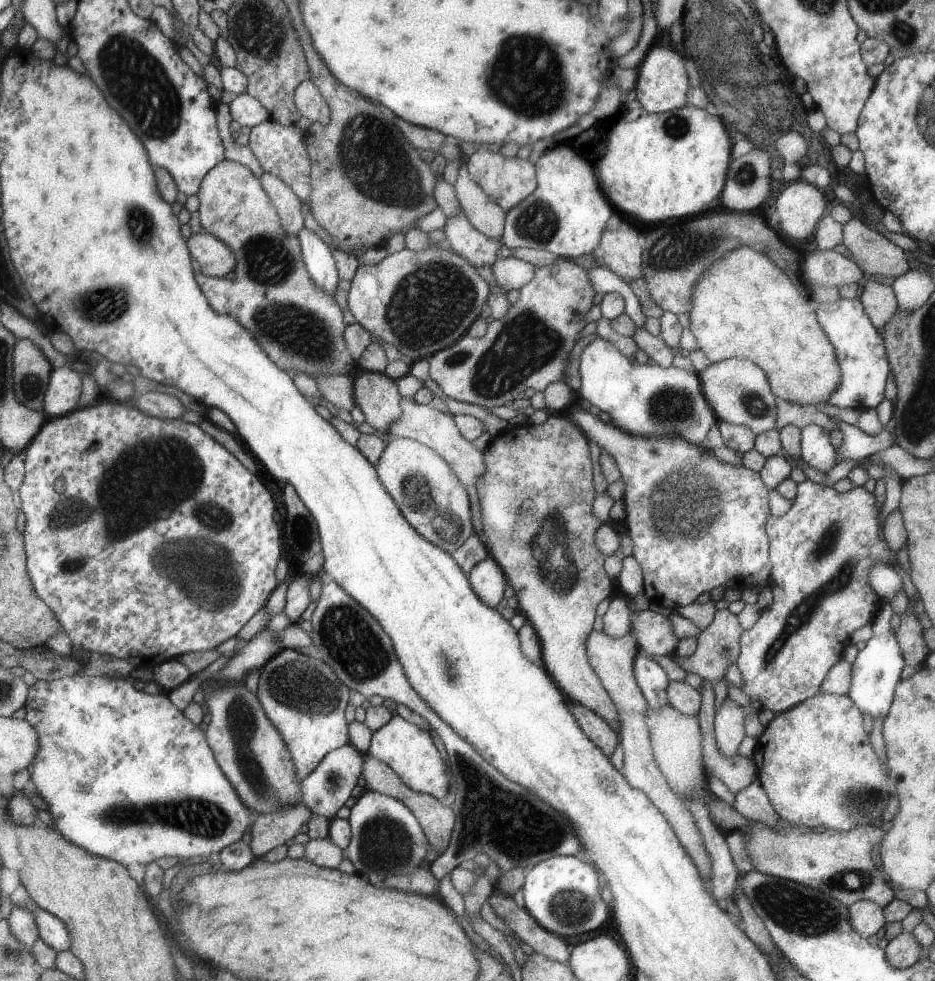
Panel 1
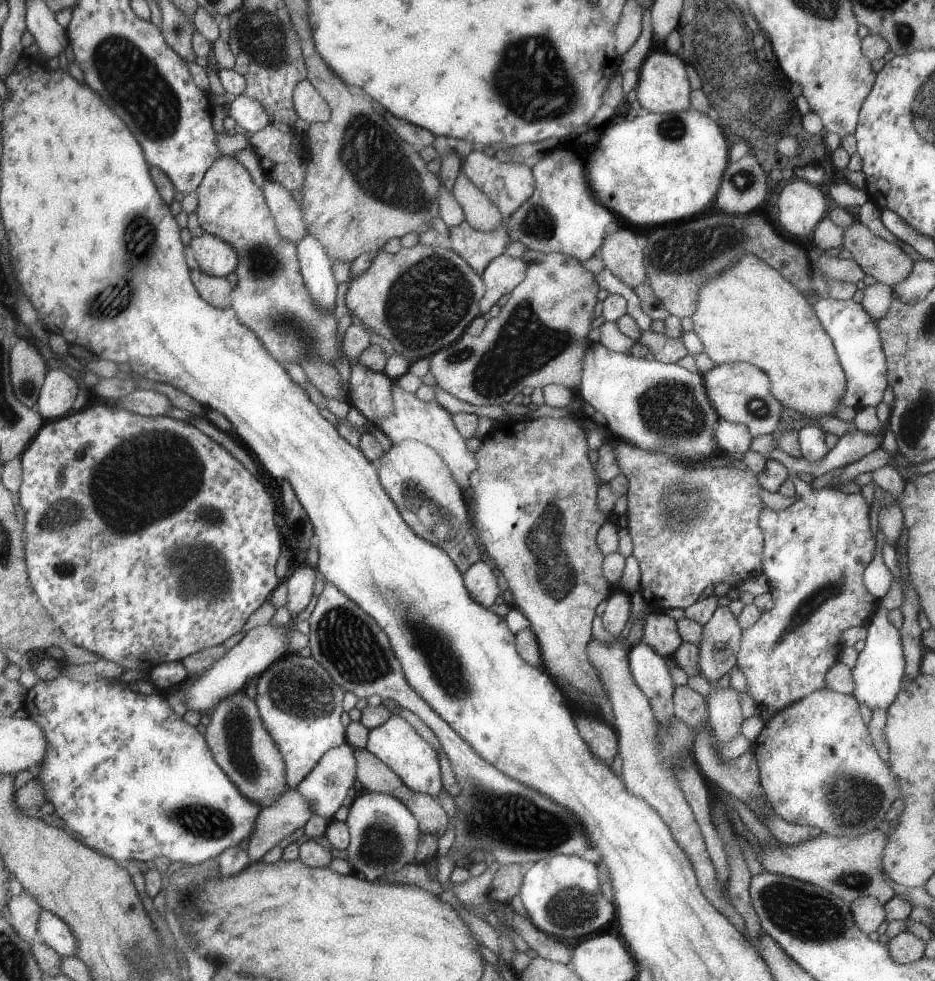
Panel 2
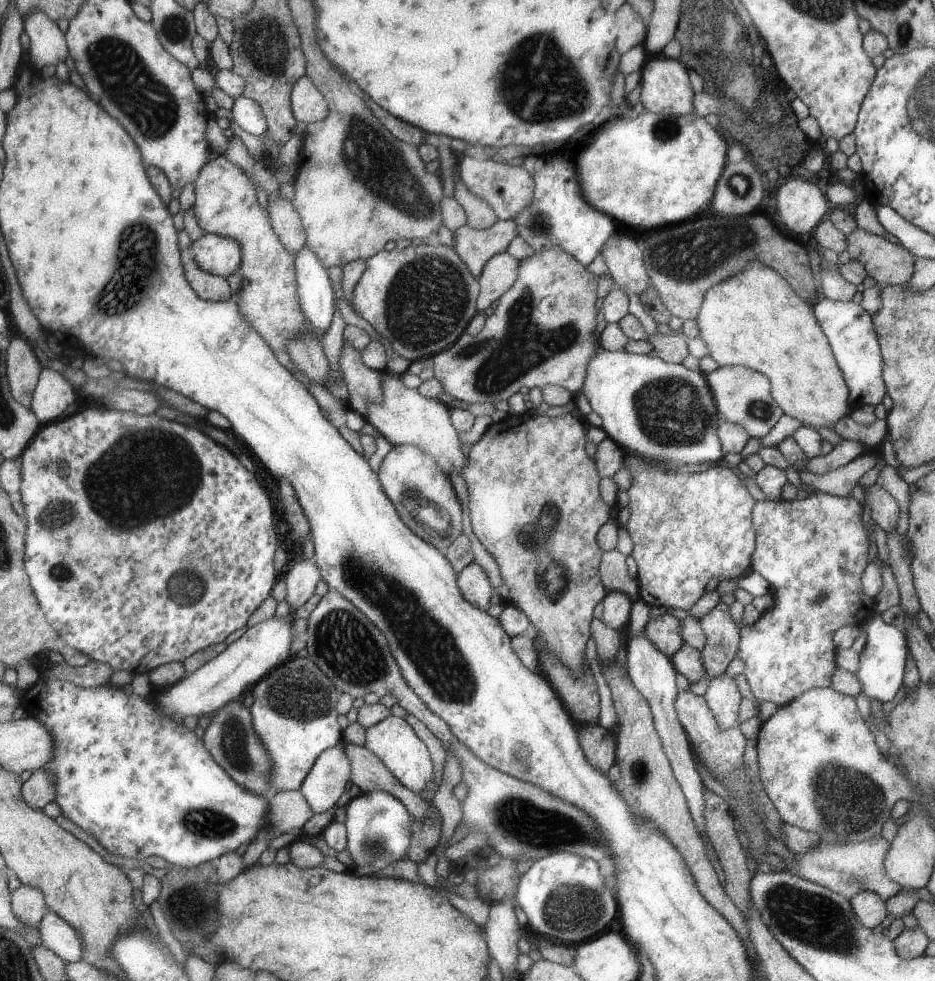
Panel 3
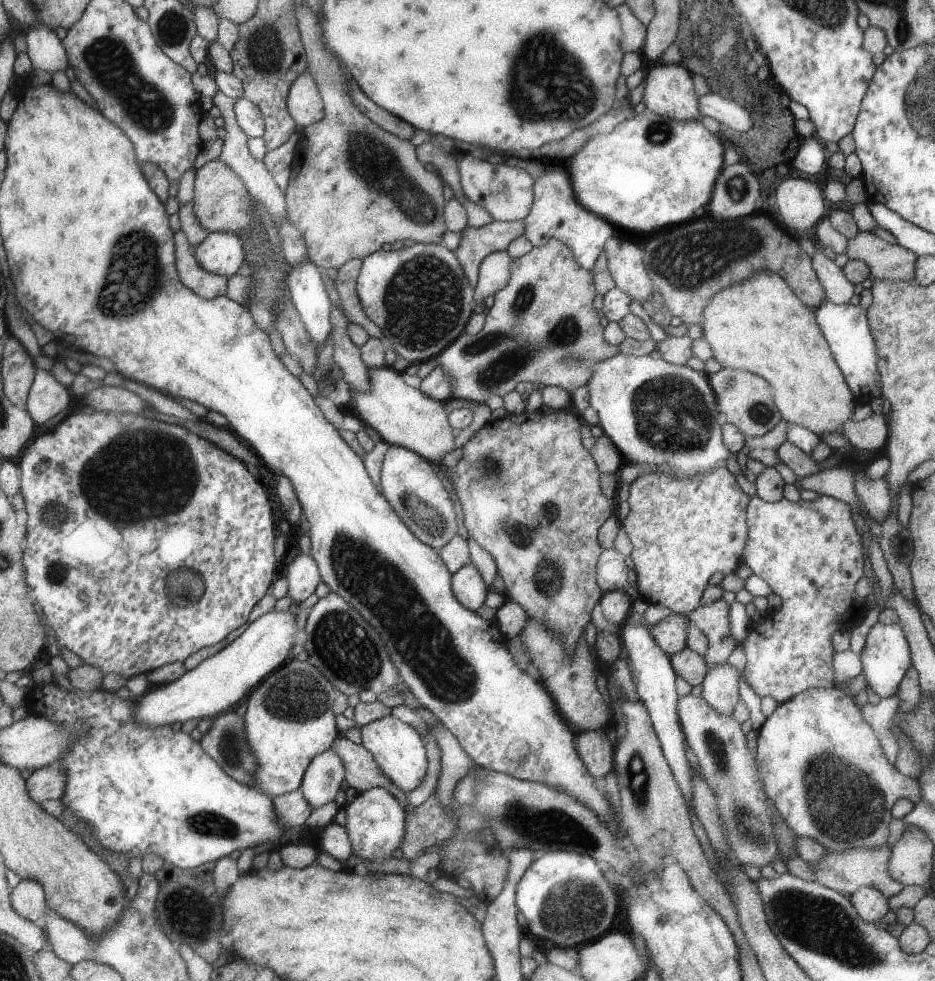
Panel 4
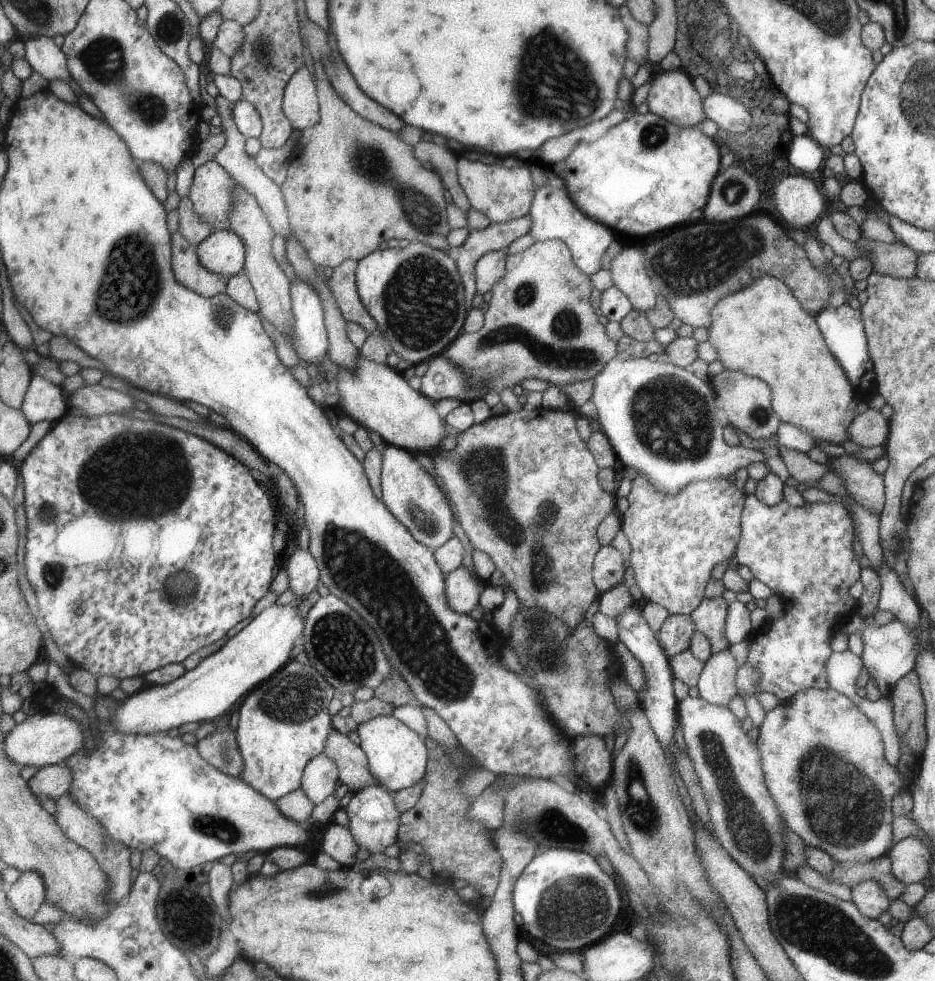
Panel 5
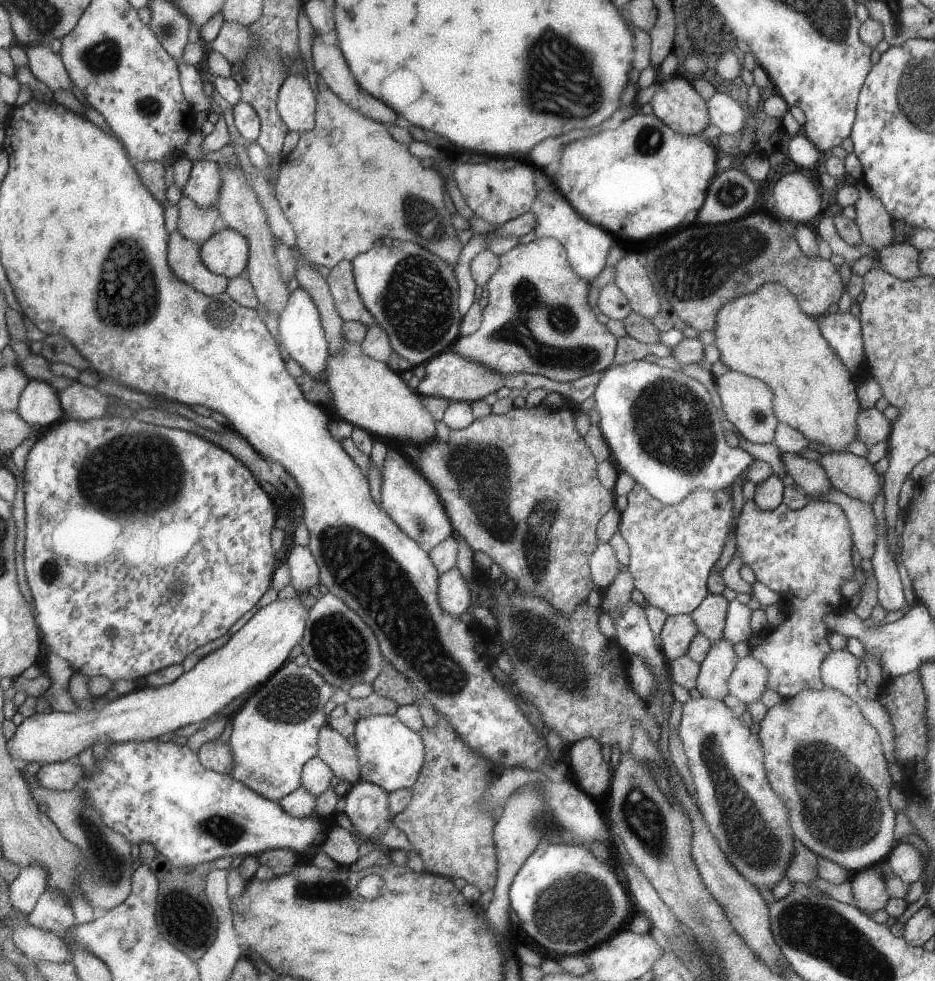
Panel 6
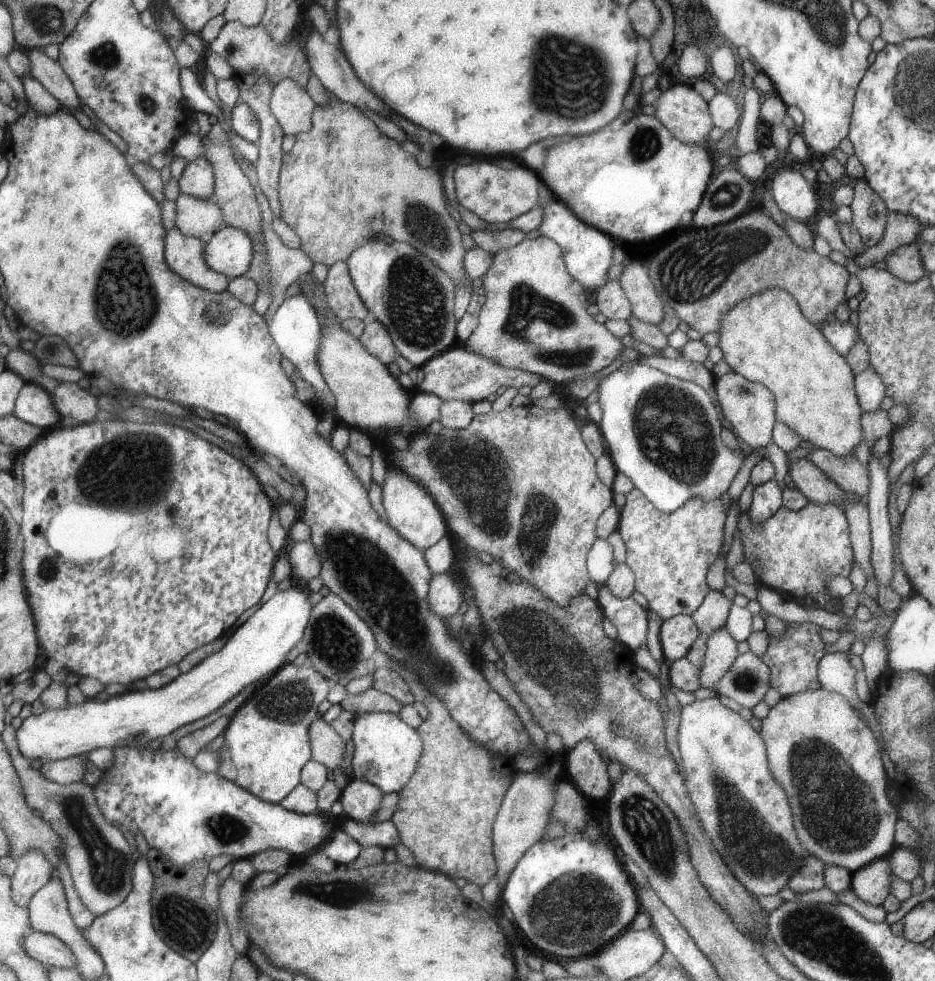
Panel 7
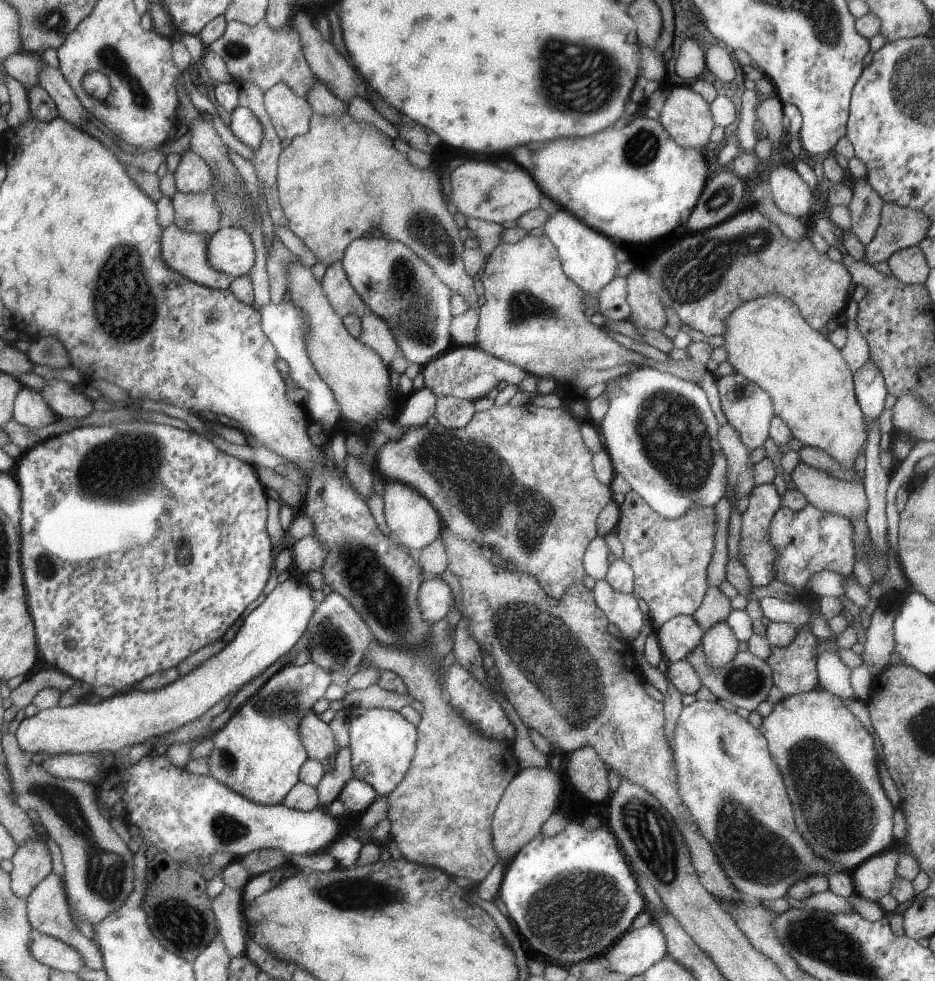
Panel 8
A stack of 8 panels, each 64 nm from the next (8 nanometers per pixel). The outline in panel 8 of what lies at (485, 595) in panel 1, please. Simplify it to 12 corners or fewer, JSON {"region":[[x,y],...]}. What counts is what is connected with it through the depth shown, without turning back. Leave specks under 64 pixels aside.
{"region":[[428,577],[419,590],[423,618],[435,623],[454,603],[450,586]]}

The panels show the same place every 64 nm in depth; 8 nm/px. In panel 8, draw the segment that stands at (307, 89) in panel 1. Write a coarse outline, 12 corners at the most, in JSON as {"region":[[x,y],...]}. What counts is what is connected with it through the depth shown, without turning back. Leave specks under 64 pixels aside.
{"region":[[289,84],[265,90],[281,140],[311,130],[314,109]]}

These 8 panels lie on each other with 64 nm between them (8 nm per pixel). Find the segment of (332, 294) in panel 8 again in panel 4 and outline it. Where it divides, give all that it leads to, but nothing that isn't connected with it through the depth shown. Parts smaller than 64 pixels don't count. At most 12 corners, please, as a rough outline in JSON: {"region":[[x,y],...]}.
{"region":[[362,259],[338,269],[334,281],[350,323],[371,337],[384,339],[363,311],[356,292]]}

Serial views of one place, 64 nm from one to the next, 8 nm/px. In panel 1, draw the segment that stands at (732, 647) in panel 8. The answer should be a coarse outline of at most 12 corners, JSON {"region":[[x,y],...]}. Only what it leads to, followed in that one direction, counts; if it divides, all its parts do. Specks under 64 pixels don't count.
{"region":[[730,698],[715,712],[720,752],[740,755],[747,737],[743,708]]}

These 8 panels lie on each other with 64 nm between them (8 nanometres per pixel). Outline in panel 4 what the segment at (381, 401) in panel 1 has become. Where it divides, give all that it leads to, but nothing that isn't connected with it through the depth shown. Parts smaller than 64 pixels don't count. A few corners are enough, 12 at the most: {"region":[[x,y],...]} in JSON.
{"region":[[333,307],[334,360],[352,389],[371,390],[370,369]]}

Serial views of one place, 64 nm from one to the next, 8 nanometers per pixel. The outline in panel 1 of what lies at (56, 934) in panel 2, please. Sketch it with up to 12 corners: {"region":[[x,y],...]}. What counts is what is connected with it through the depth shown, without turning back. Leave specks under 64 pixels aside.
{"region":[[22,882],[12,894],[15,905],[37,916],[41,937],[56,950],[70,951],[68,925],[38,903]]}

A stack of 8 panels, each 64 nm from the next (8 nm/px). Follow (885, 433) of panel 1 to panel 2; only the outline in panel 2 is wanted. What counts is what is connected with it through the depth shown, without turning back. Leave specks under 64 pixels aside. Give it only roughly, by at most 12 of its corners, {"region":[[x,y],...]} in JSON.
{"region":[[846,433],[819,461],[794,458],[779,448],[765,457],[793,476],[822,476],[882,447],[882,433]]}

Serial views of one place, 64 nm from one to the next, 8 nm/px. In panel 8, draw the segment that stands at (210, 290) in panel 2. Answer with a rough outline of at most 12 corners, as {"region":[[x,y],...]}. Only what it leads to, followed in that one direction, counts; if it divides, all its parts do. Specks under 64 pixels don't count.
{"region":[[174,222],[163,259],[196,284],[228,289],[235,277],[209,263],[207,235]]}

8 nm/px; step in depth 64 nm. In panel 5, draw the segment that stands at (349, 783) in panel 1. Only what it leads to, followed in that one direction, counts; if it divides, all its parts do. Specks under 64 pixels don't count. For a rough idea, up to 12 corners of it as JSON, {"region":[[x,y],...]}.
{"region":[[321,753],[301,790],[316,805],[339,789],[336,764]]}

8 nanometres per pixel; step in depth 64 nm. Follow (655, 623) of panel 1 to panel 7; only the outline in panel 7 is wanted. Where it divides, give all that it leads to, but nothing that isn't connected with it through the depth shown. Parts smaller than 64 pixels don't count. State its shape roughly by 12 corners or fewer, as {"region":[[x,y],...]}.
{"region":[[691,615],[664,620],[665,661],[686,657],[703,635]]}

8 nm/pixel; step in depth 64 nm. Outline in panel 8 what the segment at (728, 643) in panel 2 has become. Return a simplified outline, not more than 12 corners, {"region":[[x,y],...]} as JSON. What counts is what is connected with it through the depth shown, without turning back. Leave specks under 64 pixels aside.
{"region":[[709,586],[693,617],[706,632],[726,621],[731,600]]}

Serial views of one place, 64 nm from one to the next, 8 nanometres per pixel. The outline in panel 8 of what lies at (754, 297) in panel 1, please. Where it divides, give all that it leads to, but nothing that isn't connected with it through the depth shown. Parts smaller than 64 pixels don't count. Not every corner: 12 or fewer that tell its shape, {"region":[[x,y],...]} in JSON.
{"region":[[791,298],[728,316],[736,373],[793,438],[850,468],[867,444],[854,372]]}

